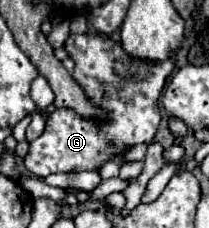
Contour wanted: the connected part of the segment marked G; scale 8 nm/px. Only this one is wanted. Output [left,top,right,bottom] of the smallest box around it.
[24,35,174,177]

